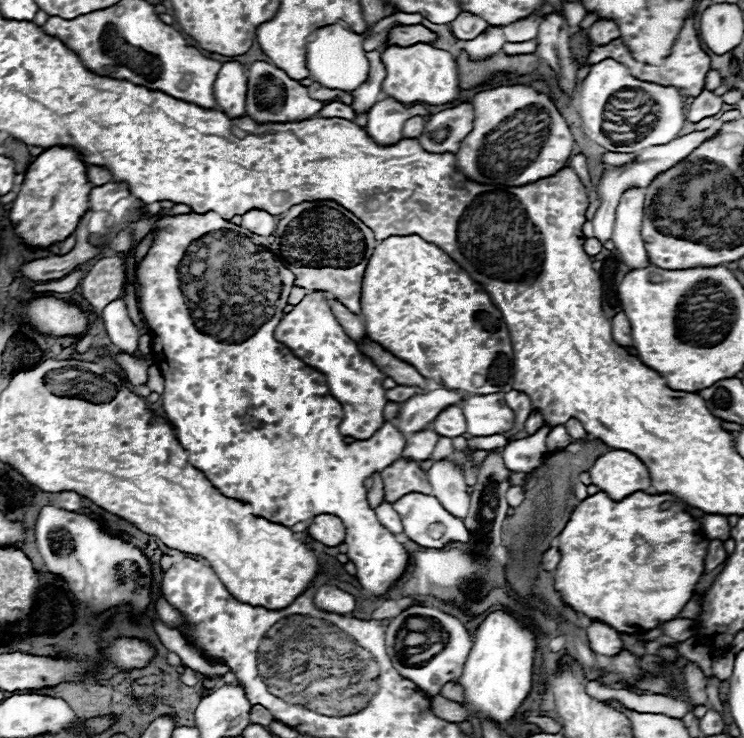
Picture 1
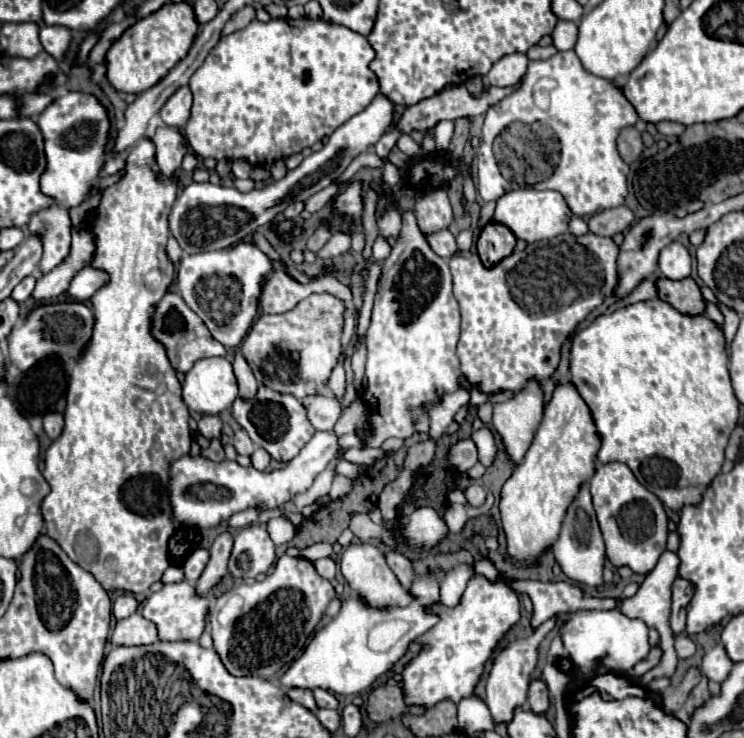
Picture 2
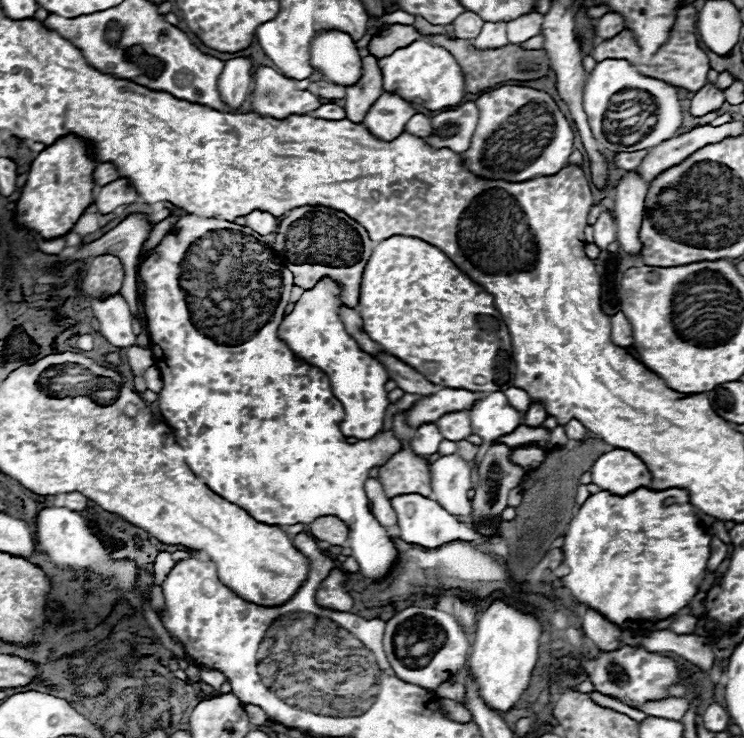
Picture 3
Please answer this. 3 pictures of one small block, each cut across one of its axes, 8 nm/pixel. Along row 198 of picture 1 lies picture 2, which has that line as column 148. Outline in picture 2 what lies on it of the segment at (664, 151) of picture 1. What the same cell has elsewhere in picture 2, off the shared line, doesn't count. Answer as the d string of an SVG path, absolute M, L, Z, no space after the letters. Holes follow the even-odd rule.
M190 582L166 584L160 592L148 598L142 614L146 620L156 624L160 640L198 640L206 628L208 600L196 596L196 590Z

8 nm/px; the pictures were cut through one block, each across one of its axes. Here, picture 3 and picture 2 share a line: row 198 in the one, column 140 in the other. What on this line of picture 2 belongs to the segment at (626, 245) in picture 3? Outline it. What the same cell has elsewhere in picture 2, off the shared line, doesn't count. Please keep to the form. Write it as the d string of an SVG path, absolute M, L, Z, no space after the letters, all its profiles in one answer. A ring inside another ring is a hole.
M134 612L132 616L118 620L114 632L112 632L112 644L114 646L140 646L140 644L154 644L158 640L156 624L146 620L140 612Z

